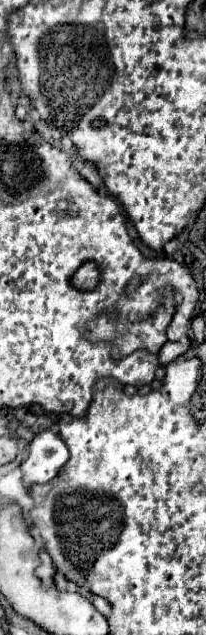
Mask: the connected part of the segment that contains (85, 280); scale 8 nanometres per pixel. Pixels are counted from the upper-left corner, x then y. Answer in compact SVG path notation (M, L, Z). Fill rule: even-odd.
M85 262L73 276L71 284L79 290L93 290L97 282L99 282L99 268L95 266L95 262Z

